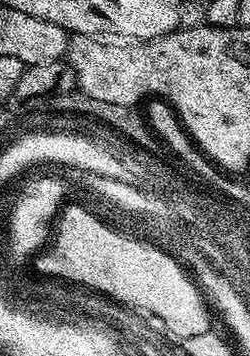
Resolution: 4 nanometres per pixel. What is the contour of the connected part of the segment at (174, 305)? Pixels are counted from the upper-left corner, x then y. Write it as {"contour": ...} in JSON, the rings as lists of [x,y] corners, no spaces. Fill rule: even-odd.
{"contour":[[[77,209],[66,211],[59,221],[50,251],[43,253],[37,266],[47,277],[59,281],[64,278],[81,280],[108,293],[116,302],[152,313],[168,333],[191,335],[206,327],[206,315],[202,315],[204,295],[191,276],[175,263],[150,251],[146,243],[130,239],[95,215],[85,215]]]}

